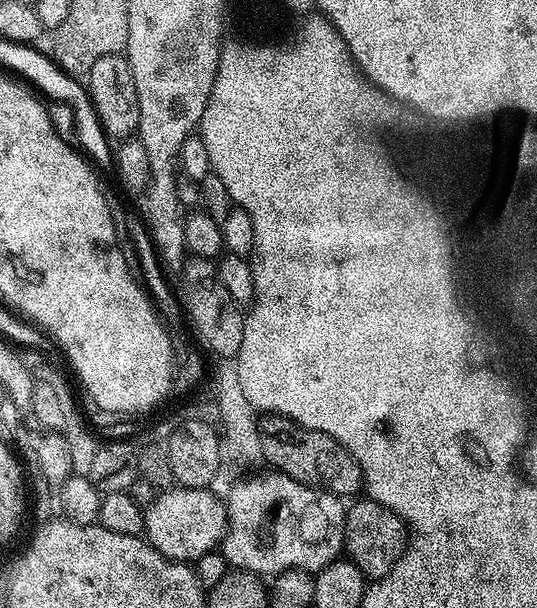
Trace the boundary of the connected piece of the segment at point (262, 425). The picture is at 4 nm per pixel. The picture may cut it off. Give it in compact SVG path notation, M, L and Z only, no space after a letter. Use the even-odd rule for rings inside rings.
M268 414L263 419L259 421L261 454L263 463L269 469L290 476L298 483L309 484L312 488L335 488L338 492L356 488L356 468L348 462L344 452L337 448L336 444L332 444L334 438L313 429L303 428L298 421L283 415Z

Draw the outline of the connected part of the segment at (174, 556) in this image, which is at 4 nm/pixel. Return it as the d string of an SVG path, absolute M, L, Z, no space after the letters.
M173 486L161 491L144 512L143 535L167 560L194 562L221 547L228 527L228 509L208 488Z

